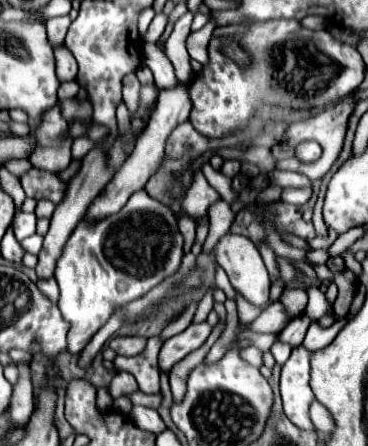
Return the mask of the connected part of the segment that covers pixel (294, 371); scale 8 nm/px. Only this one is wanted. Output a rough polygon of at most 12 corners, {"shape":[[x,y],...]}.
{"shape":[[295,346],[281,370],[285,416],[301,430],[309,418],[311,352]]}

